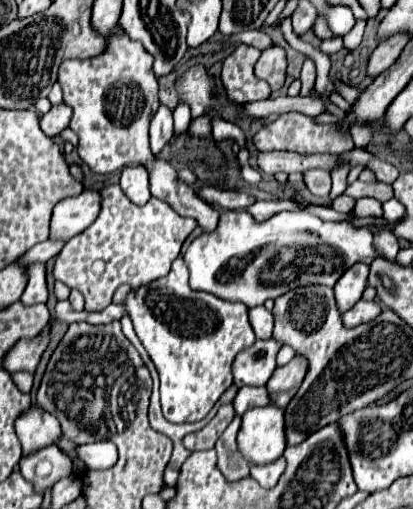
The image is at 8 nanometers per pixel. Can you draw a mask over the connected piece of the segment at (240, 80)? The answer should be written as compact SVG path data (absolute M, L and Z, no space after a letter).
M239 45L233 55L223 61L221 83L225 97L237 105L245 105L259 99L269 99L271 87L253 75L253 65L259 59L261 49Z

